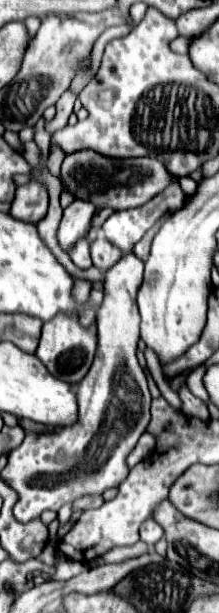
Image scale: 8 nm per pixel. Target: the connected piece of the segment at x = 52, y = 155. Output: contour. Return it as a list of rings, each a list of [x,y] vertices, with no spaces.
[[[53,146],[50,150],[47,168],[51,174],[60,178],[60,167],[65,155],[58,146]]]

